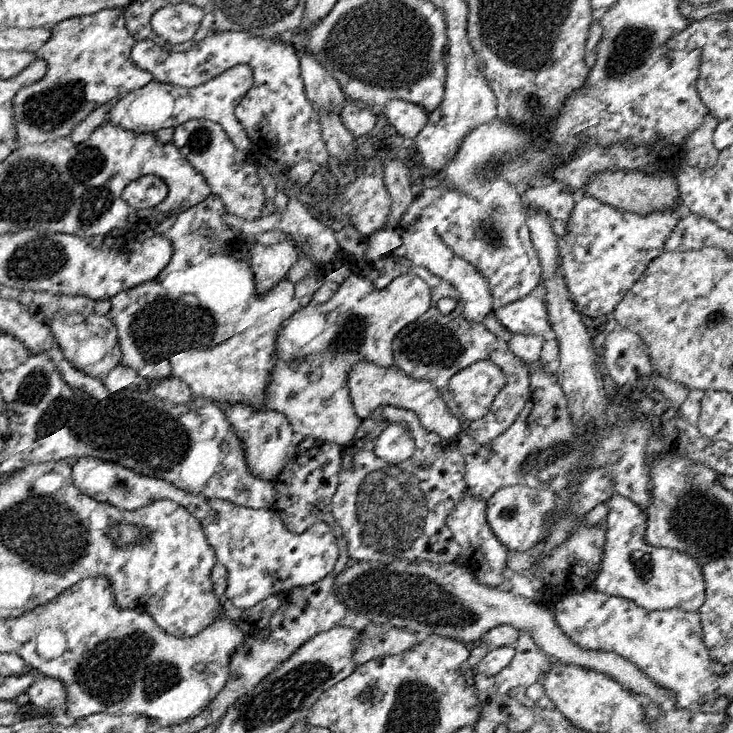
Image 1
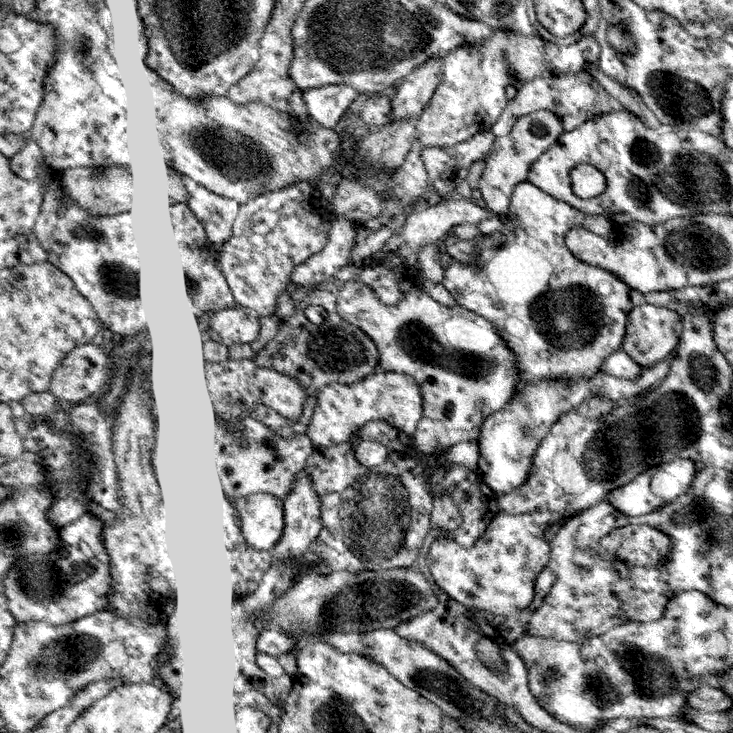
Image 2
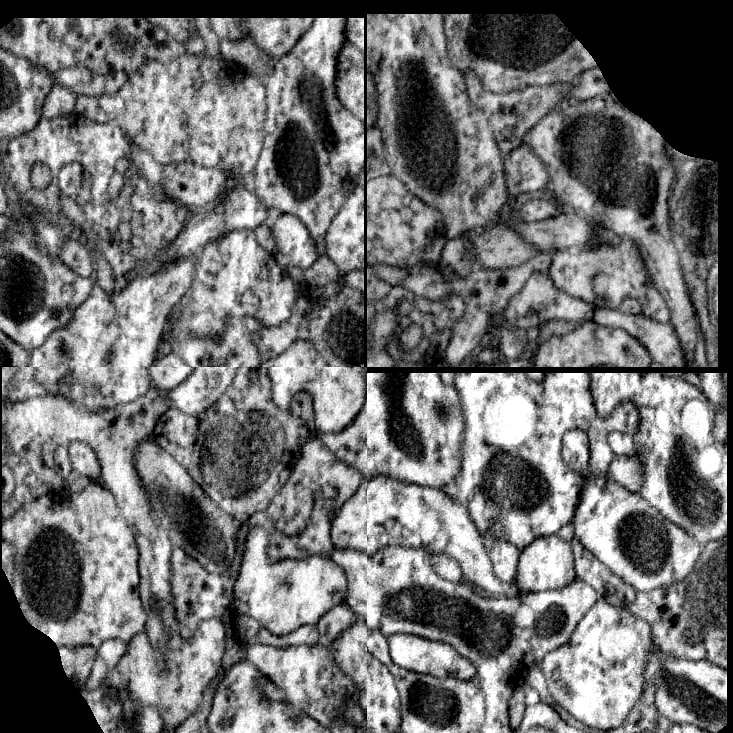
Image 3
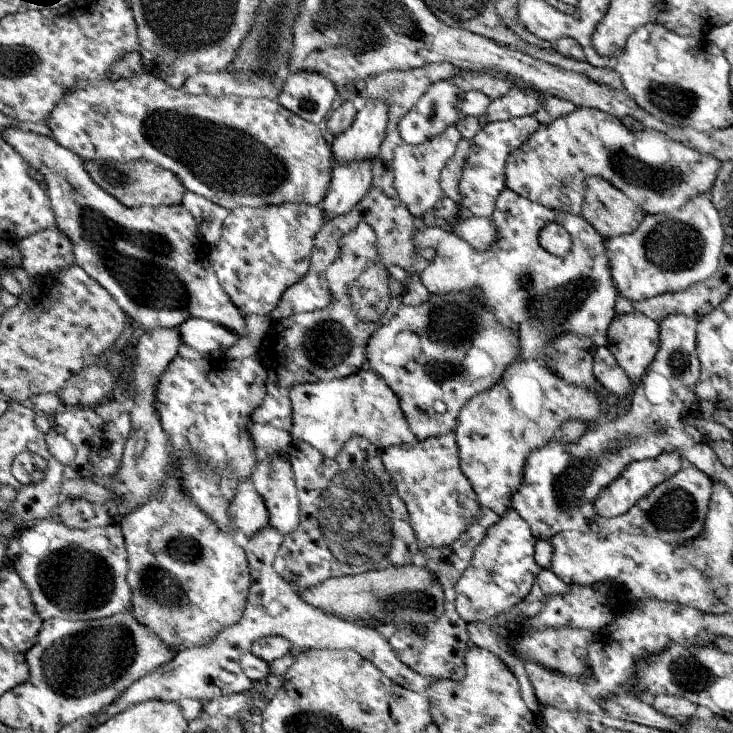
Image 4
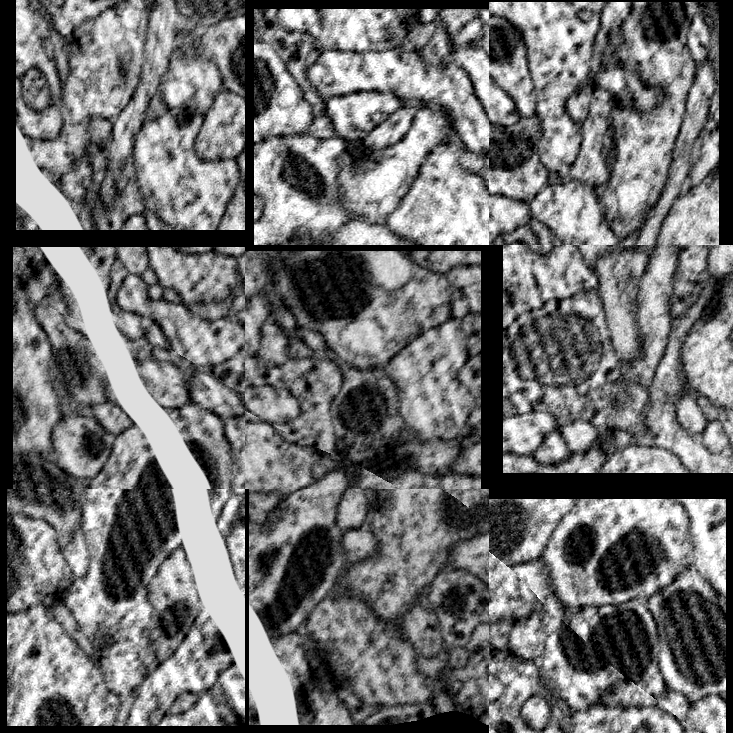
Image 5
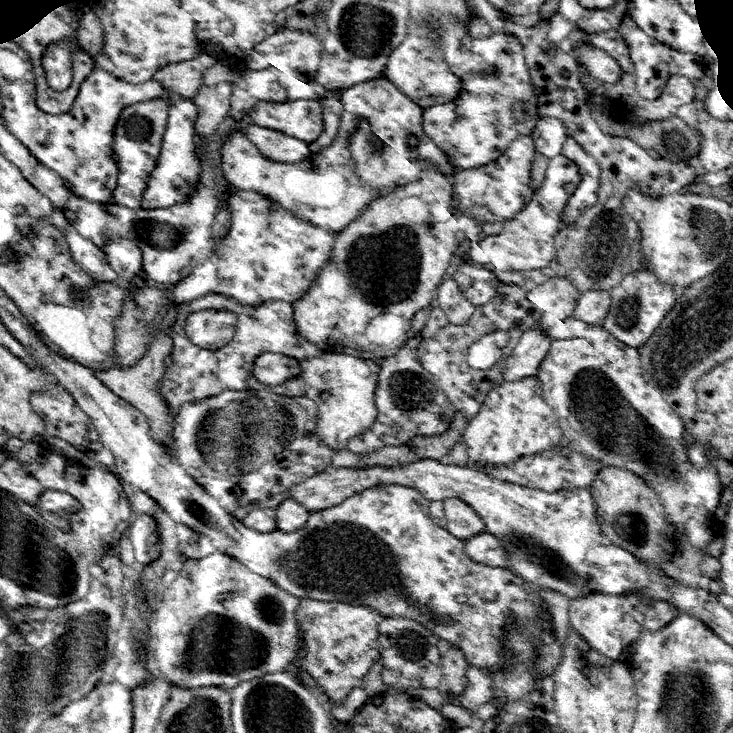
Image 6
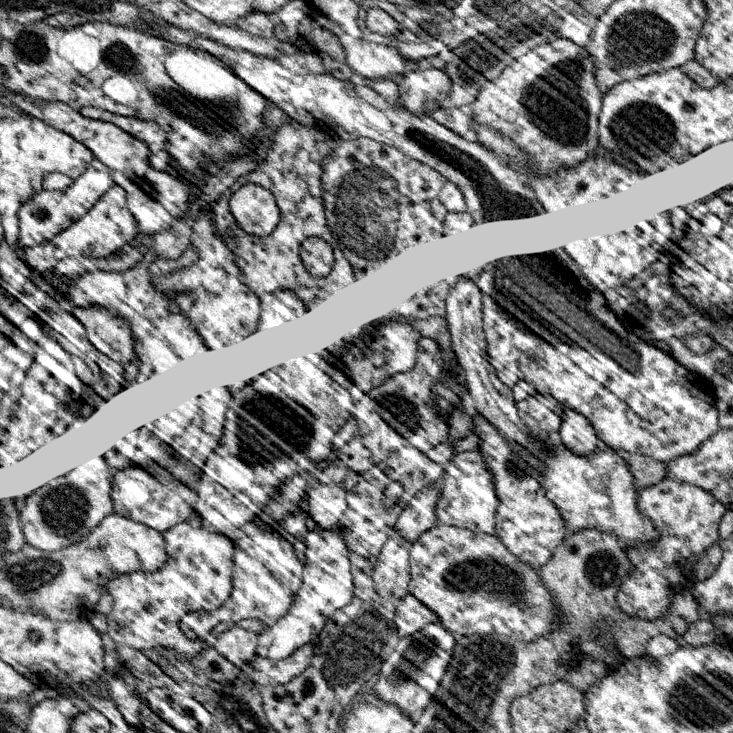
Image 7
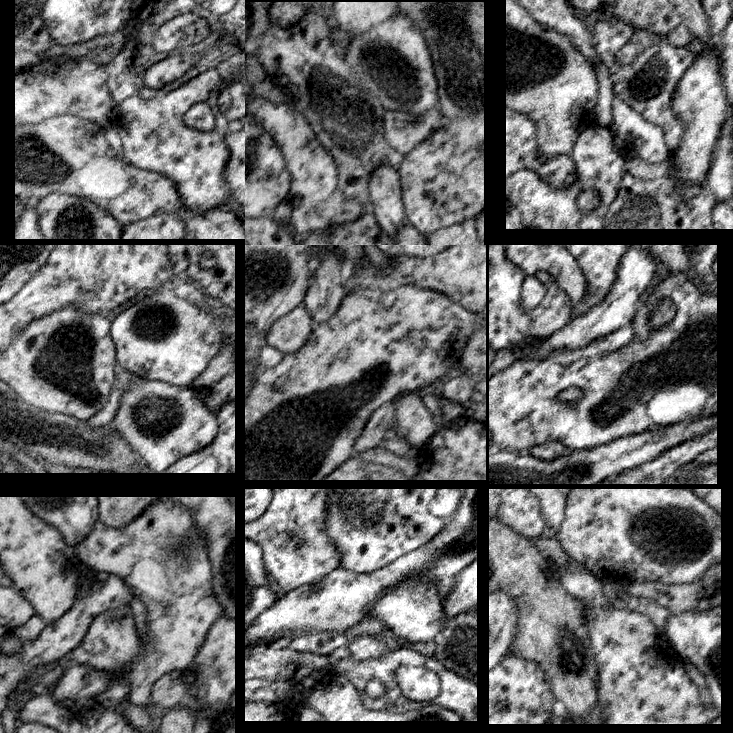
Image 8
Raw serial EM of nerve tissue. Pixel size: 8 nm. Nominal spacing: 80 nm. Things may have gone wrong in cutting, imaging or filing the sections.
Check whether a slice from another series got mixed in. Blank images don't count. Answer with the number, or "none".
none

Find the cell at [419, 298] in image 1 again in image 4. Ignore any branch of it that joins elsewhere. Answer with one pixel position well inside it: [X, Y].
[436, 356]

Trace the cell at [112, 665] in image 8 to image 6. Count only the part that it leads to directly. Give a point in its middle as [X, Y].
[271, 144]

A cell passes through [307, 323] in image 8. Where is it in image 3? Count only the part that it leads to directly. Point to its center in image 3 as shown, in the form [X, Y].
[292, 240]

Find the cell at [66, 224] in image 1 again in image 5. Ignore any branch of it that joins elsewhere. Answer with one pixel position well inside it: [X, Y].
[192, 195]

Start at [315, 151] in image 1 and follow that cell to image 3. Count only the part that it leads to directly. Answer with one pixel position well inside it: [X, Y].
[603, 276]

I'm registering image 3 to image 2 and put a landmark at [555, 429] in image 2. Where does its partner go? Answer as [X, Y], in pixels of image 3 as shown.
[410, 544]

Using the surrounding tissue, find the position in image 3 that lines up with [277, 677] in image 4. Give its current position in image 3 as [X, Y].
[69, 489]

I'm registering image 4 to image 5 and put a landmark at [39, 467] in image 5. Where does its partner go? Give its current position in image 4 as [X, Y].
[291, 48]

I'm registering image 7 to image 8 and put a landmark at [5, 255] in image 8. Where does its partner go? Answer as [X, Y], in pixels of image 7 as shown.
[495, 202]

